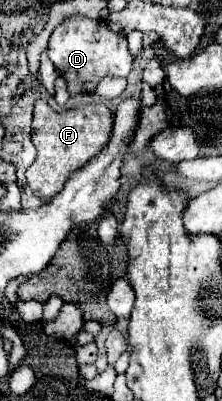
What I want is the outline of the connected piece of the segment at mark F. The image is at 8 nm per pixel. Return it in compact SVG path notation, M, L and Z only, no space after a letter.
M39 99L33 109L31 141L37 149L37 159L27 169L27 183L41 201L51 201L65 185L69 173L87 163L103 145L113 129L113 115L103 103L77 105L75 109L53 111L47 101Z

